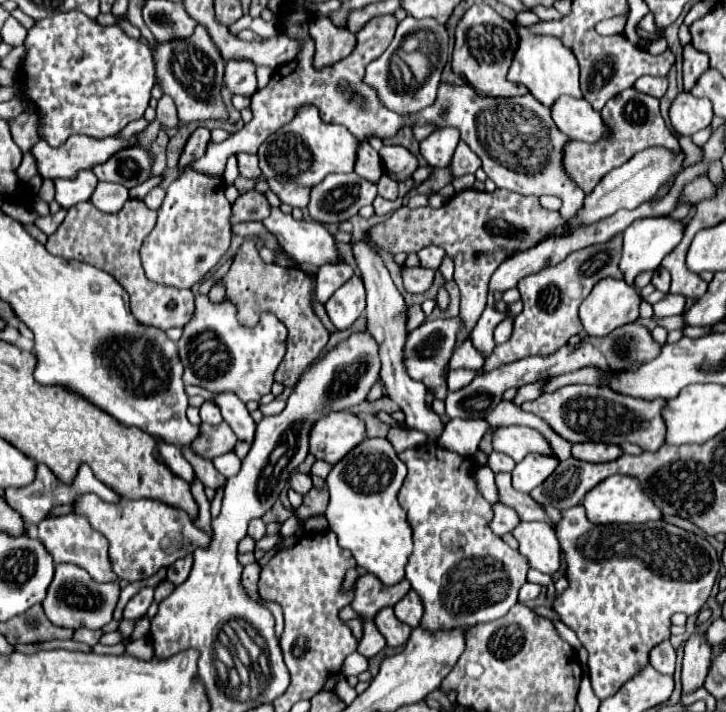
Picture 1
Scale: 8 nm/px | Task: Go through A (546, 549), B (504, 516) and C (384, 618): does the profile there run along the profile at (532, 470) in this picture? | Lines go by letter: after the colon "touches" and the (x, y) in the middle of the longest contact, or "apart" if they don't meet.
A: apart
B: apart
C: apart

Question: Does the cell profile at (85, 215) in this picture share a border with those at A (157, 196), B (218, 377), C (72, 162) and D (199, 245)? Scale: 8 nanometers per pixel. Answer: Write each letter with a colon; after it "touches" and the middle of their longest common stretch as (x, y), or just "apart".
A: touches (148, 206)
B: touches (193, 313)
C: apart
D: touches (142, 264)

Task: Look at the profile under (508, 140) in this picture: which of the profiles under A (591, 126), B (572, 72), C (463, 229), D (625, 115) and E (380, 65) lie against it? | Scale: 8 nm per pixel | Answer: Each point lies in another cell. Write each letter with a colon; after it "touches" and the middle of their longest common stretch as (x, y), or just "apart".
A: touches (556, 125)
B: touches (537, 99)
C: touches (518, 192)
D: touches (565, 171)
E: touches (429, 105)

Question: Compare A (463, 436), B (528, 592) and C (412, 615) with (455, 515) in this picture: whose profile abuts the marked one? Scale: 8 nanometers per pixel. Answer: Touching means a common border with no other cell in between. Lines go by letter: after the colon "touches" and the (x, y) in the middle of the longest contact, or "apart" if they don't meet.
A: touches (453, 451)
B: touches (519, 591)
C: touches (422, 604)

